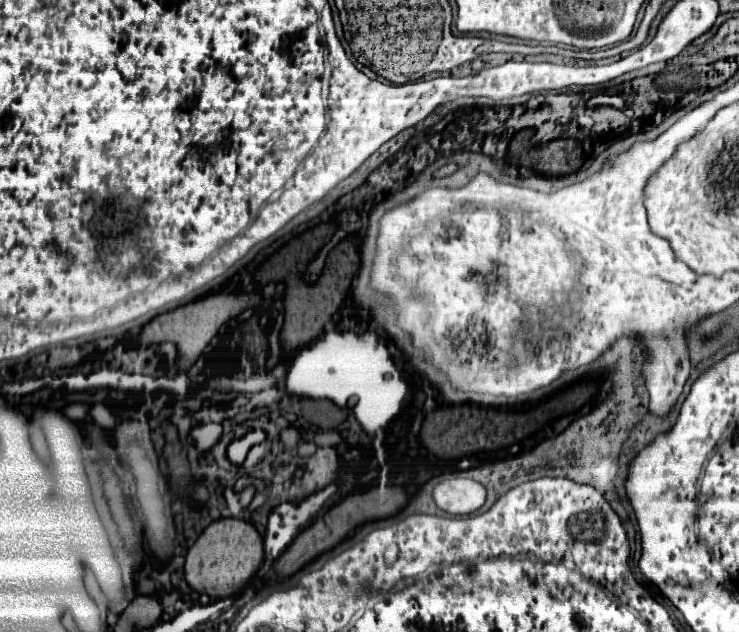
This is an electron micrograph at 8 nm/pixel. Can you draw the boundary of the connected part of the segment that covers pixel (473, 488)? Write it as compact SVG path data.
M449 479L435 487L433 499L439 509L451 515L471 515L483 507L487 489L473 479Z

